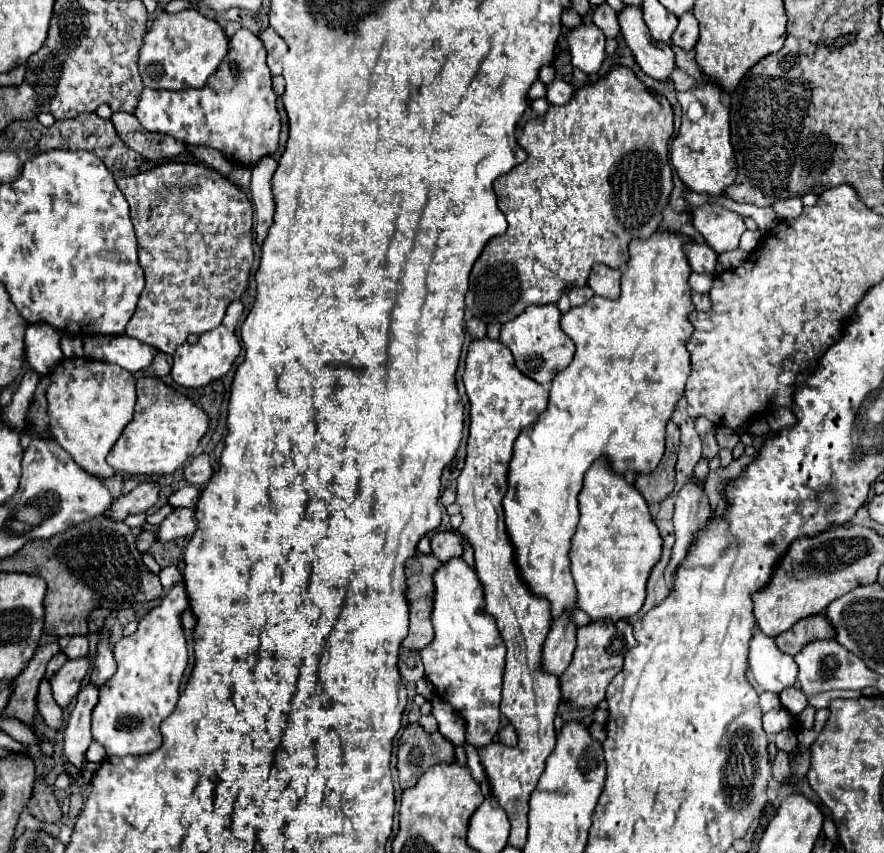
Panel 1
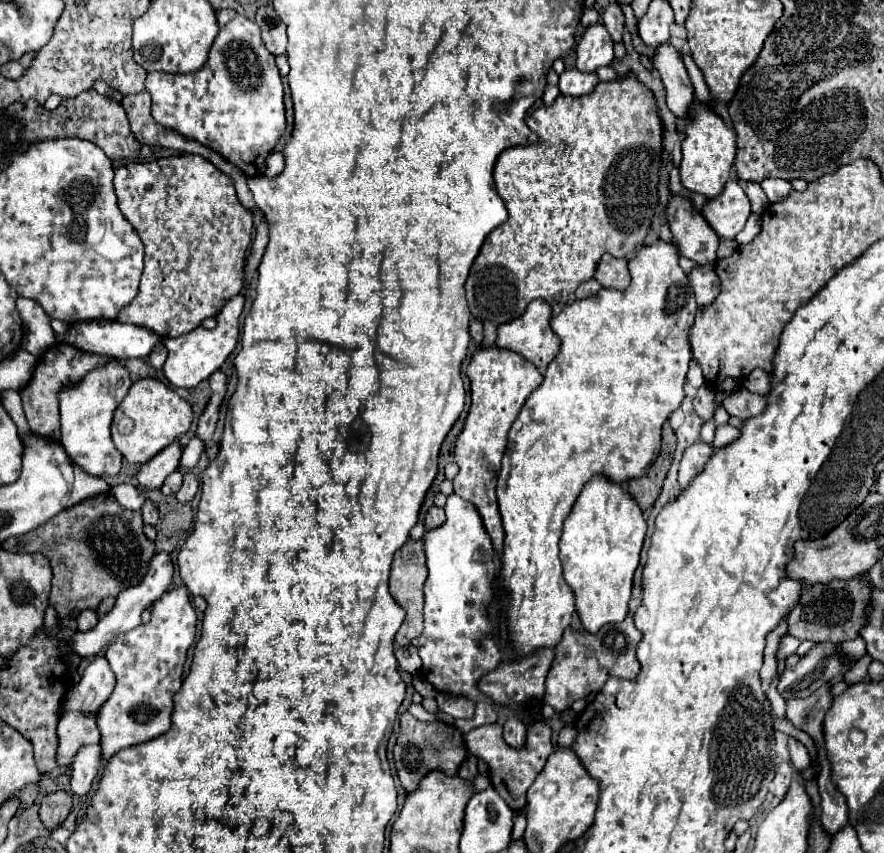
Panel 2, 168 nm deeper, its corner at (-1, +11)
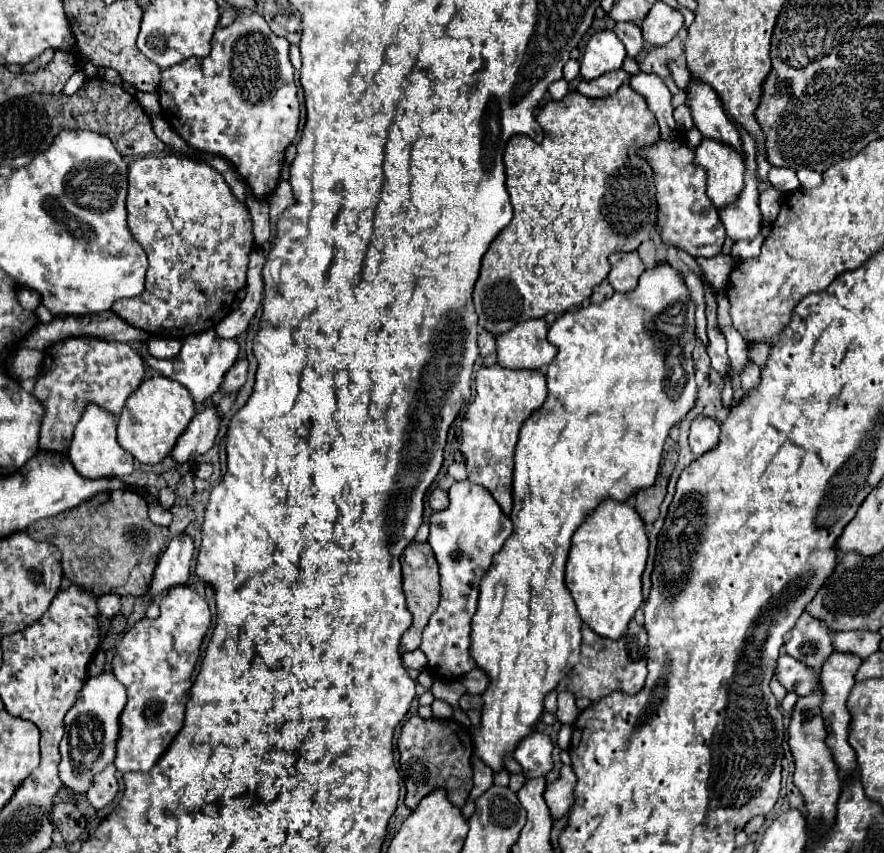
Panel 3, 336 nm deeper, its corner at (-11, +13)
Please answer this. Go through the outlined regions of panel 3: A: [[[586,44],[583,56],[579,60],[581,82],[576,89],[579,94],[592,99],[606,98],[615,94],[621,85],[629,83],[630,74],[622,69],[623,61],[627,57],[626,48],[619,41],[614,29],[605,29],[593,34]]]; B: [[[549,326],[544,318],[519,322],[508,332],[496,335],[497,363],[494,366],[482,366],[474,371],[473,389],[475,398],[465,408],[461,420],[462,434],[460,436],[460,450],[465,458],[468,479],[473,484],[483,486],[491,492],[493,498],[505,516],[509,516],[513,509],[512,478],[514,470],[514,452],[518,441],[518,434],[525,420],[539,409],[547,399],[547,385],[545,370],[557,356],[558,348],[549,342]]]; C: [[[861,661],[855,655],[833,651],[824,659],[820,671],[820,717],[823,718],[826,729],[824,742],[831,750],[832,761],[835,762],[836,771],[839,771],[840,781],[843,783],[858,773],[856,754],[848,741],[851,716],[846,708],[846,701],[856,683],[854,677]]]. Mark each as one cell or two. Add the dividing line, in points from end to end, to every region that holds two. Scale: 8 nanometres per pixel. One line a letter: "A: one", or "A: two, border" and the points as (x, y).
A: two, border (621, 69), (605, 72), (590, 80), (581, 79)
B: two, border (497, 363), (510, 368), (524, 367), (544, 371)
C: one

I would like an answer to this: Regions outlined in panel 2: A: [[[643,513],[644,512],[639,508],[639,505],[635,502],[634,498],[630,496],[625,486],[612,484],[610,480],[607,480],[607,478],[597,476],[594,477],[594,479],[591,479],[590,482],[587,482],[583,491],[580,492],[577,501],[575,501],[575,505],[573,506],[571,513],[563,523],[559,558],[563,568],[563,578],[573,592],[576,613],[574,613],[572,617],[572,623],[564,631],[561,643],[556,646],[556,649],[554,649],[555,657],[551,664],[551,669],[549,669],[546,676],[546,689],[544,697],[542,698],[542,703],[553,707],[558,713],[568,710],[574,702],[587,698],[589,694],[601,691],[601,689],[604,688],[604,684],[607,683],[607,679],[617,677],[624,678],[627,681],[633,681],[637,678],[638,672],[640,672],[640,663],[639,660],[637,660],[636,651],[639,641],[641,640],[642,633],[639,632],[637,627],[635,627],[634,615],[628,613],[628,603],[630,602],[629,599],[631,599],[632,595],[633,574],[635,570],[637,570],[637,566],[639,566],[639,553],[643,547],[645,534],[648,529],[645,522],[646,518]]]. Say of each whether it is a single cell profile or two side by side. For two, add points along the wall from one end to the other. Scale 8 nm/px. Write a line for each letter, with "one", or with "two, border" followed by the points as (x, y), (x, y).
A: two, border (576, 612), (579, 624), (593, 634), (606, 623), (621, 621), (628, 613)

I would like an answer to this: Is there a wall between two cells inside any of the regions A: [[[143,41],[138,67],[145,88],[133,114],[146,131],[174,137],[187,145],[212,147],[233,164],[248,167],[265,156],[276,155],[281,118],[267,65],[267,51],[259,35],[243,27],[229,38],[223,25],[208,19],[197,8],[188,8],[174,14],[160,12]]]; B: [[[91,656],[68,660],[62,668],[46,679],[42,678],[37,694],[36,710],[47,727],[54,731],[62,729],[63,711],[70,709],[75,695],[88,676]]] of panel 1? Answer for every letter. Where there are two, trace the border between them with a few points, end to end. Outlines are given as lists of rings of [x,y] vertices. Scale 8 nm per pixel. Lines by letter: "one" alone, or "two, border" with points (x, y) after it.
A: two, border (229, 38), (227, 53), (219, 66), (201, 87), (186, 85), (179, 89), (145, 87)
B: two, border (47, 679), (53, 700), (63, 710)

